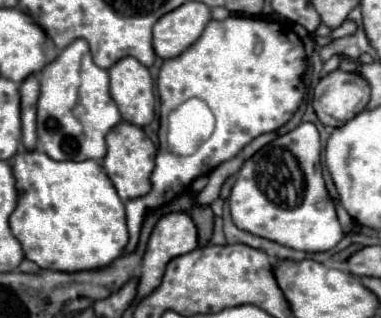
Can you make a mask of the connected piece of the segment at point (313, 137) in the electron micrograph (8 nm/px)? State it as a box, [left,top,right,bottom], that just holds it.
[229,122,343,252]

